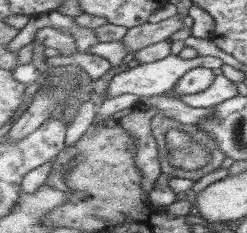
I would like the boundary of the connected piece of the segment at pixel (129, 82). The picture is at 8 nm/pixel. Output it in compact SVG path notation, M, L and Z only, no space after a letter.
M171 55L157 62L138 65L133 69L124 69L124 72L115 76L109 89L107 90L107 100L113 100L123 94L137 94L143 97L155 97L156 95L167 95L177 89L177 84L190 72L198 67L208 67L211 69L221 68L225 62L221 58L213 56L197 56L194 59L181 58L178 55Z

